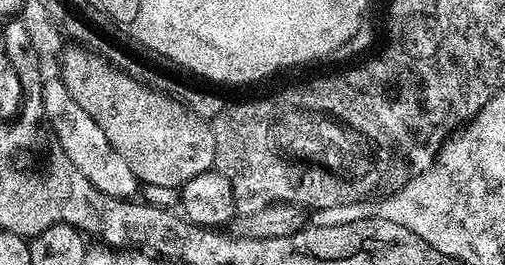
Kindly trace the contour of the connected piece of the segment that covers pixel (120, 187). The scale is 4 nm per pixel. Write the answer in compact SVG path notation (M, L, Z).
M60 78L46 79L41 97L48 127L63 146L67 158L75 162L75 170L79 170L79 174L83 174L83 178L87 178L91 186L95 186L107 196L136 197L139 192L139 181L131 170L131 166L127 166L127 160L111 146L111 142L107 142L107 134L99 130L95 118L91 118L91 114L87 114L87 110L83 110L83 106L79 106L75 98L71 98L65 83Z

